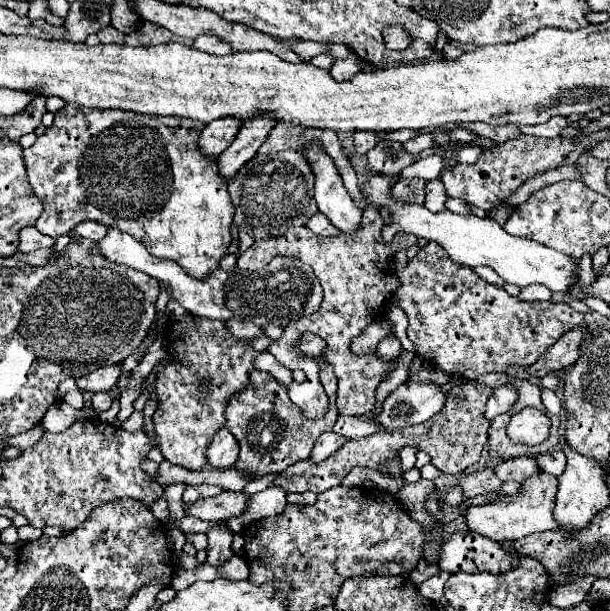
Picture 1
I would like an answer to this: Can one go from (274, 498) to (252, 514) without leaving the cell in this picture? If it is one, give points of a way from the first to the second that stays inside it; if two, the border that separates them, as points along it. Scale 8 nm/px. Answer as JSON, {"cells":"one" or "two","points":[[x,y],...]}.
{"cells":"one","points":[[263,508]]}

